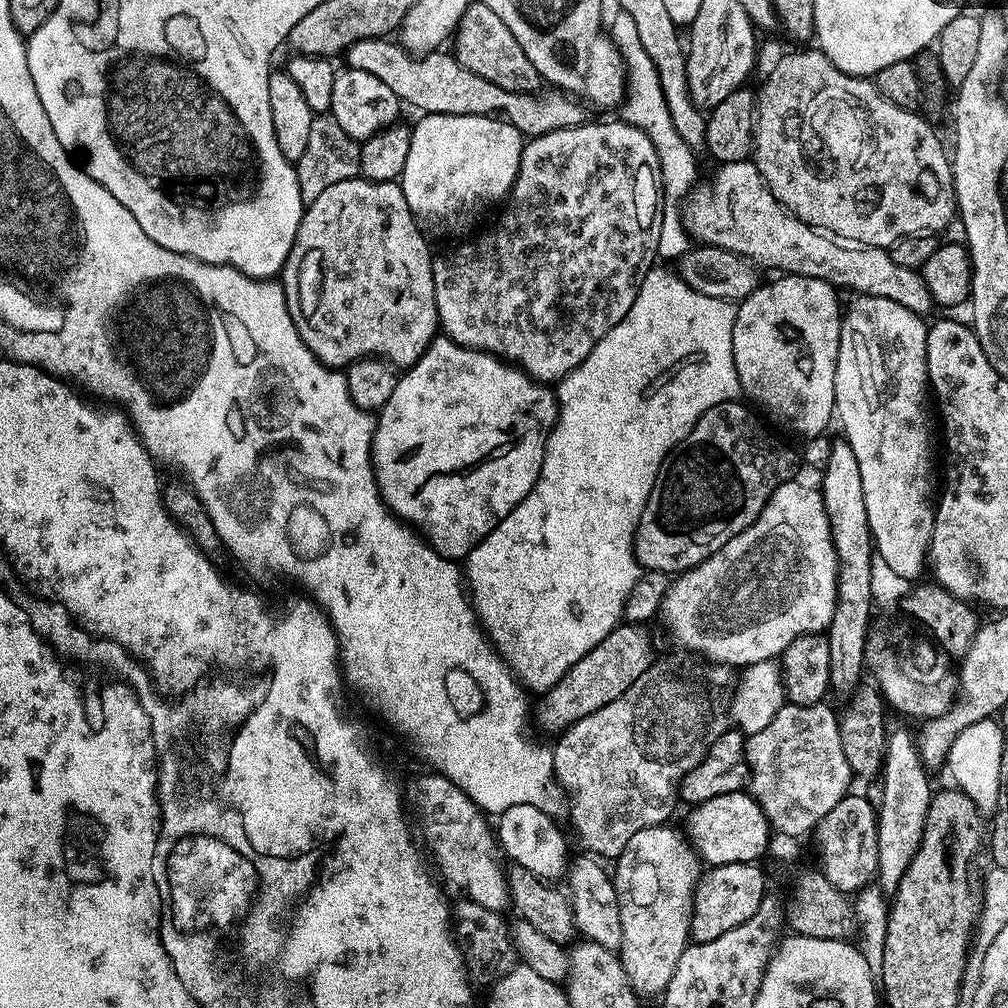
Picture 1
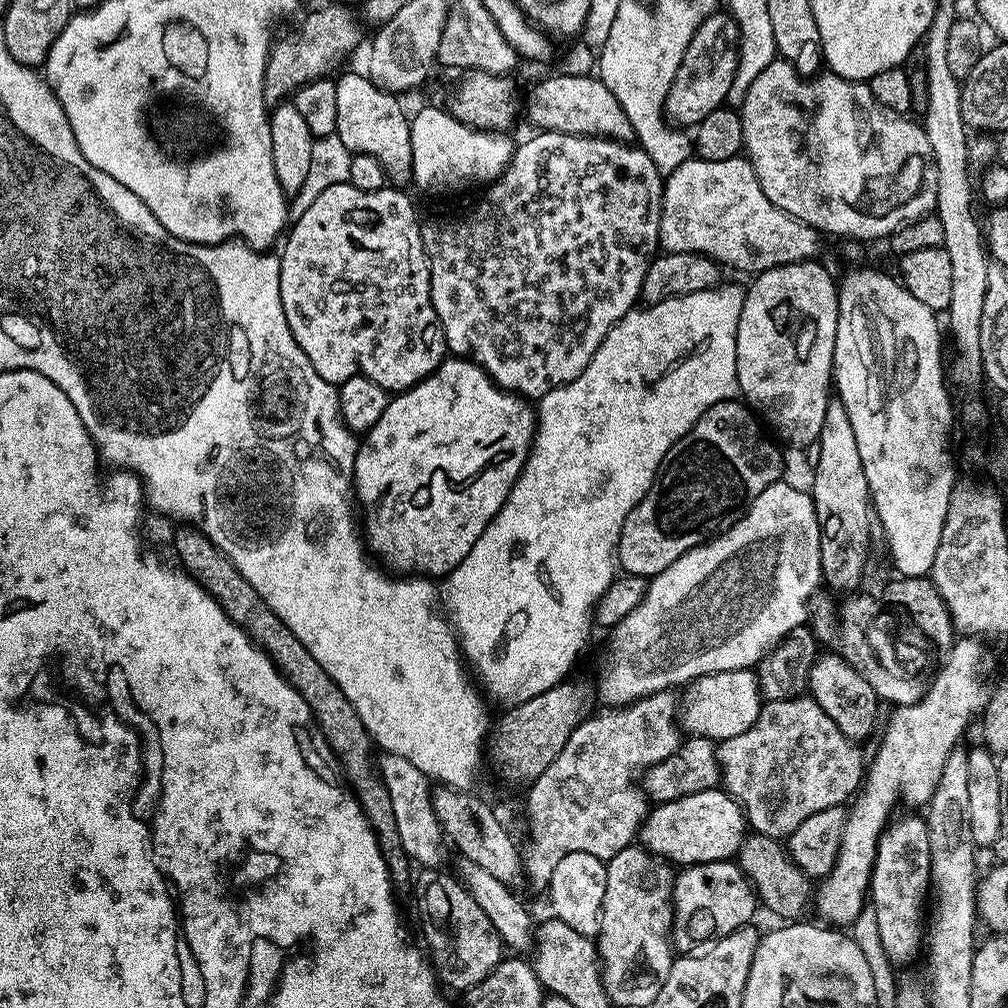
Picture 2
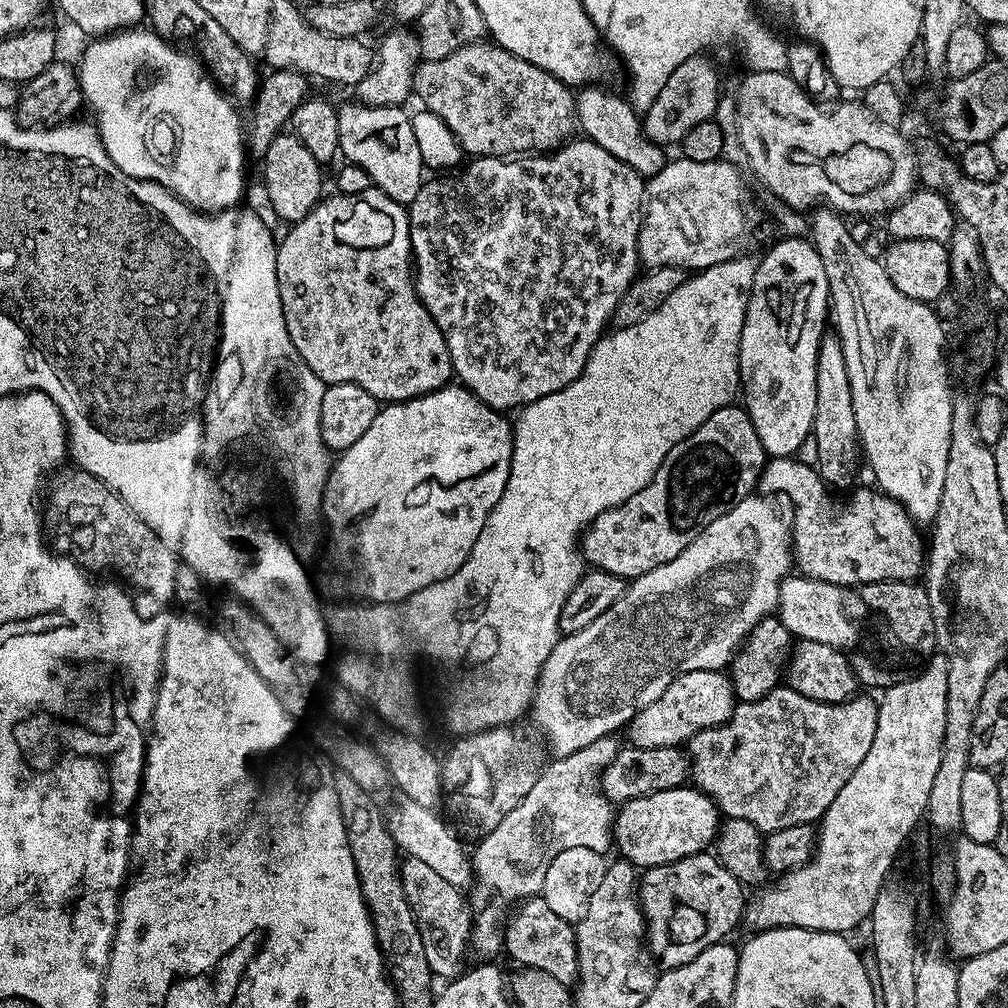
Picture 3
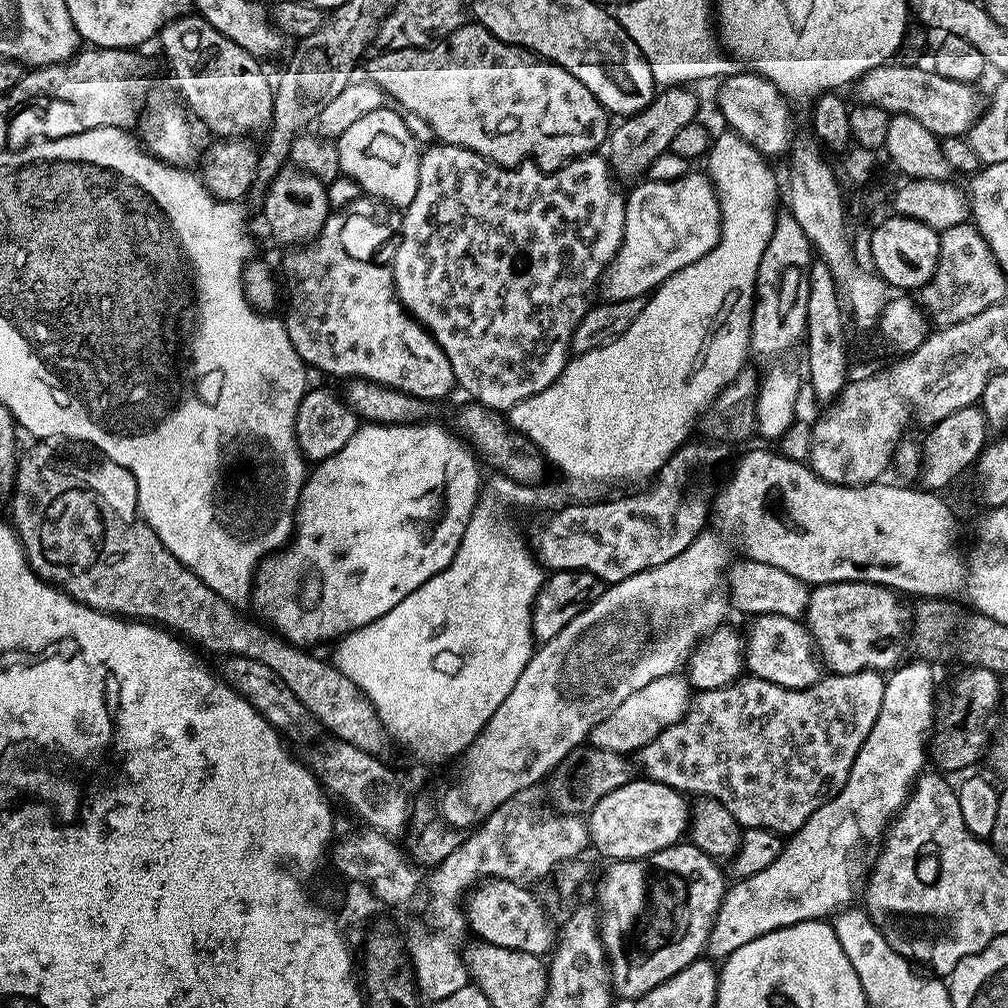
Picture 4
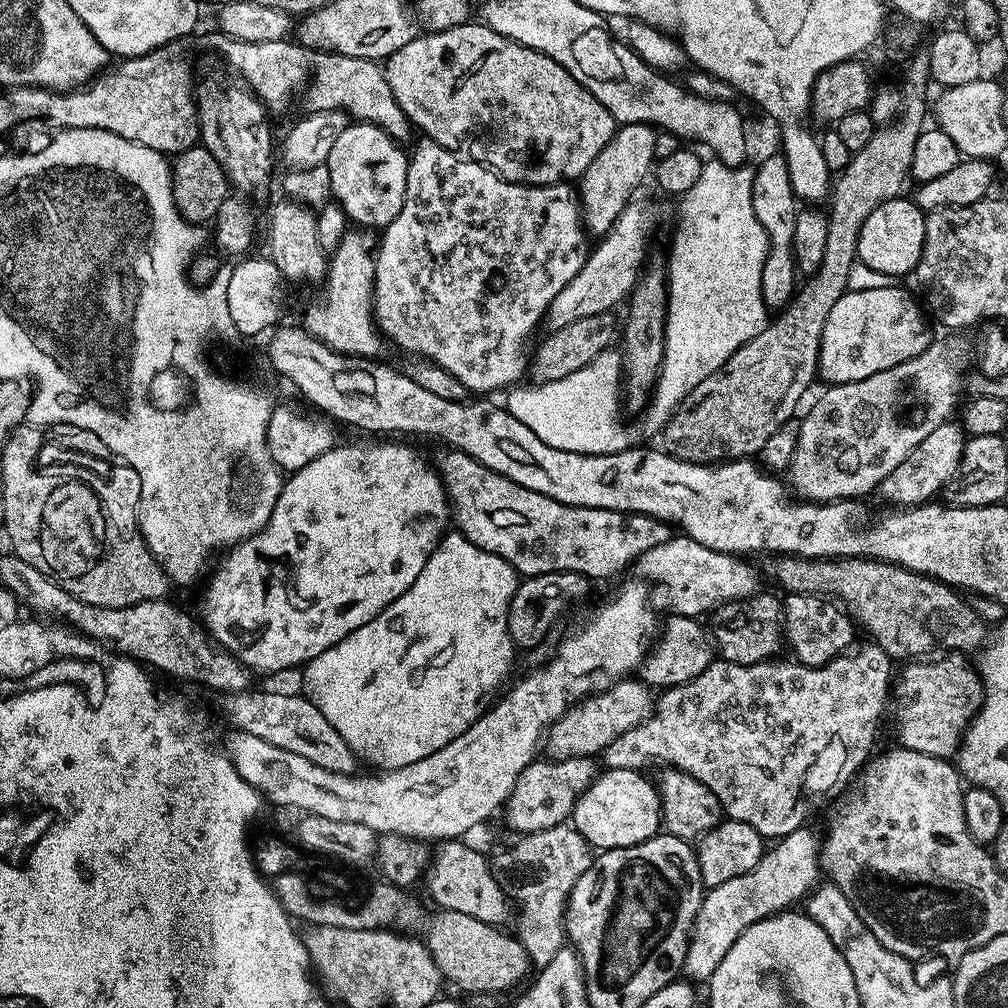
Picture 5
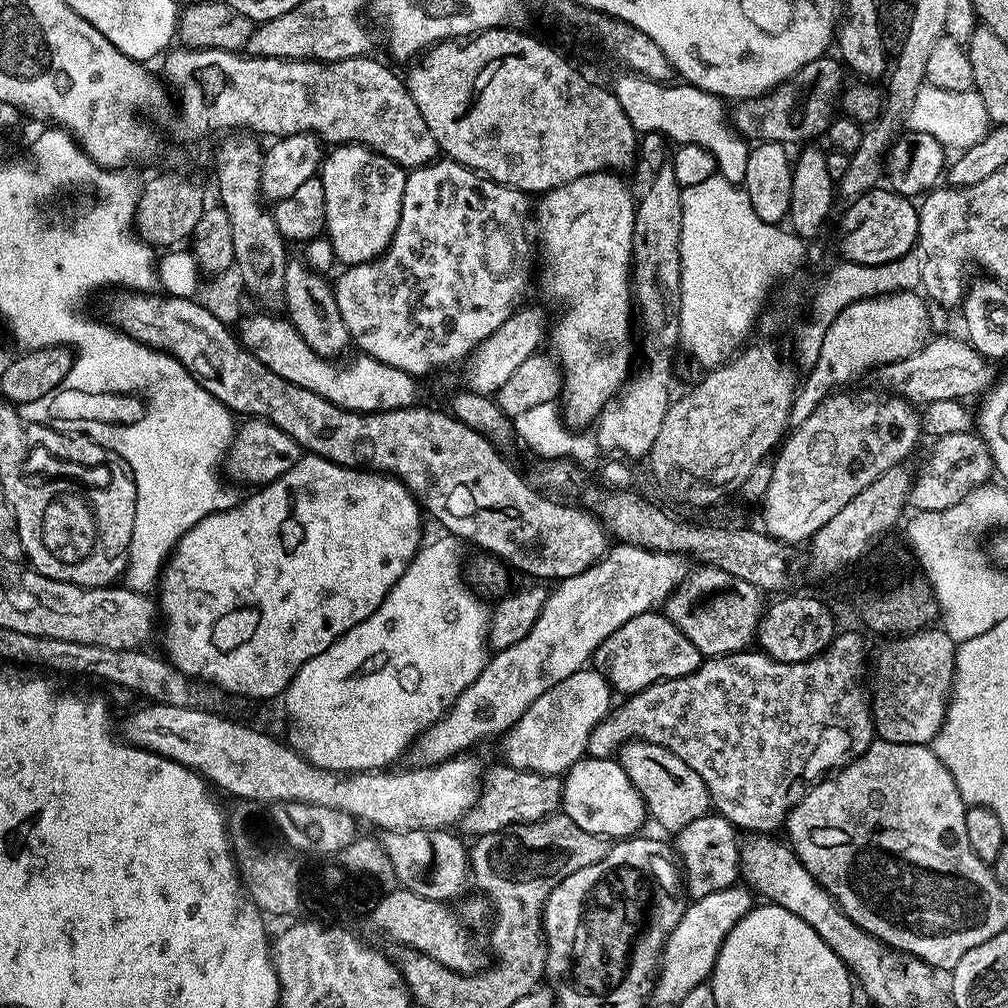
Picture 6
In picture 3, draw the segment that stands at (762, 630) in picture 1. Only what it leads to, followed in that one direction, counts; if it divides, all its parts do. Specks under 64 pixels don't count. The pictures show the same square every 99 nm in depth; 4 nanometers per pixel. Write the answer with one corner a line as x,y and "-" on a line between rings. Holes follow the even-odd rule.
753,494
742,502
738,502
733,508
726,510
726,514
722,514
722,518
714,518
714,522
710,522
710,526
706,526
706,530
702,530
702,534
698,534
698,538
694,538
694,542
690,542
690,546
686,546
686,550
682,550
682,554
678,554
678,558
670,558
670,562
637,576
627,585
621,597
608,610
602,611
598,618
594,618
588,626
582,627
576,633
561,635
554,650
550,650
550,658
546,658
546,662
542,666
540,677
536,683
536,692
532,695
530,705
530,717
532,716
534,722
532,724
542,733
547,751
553,757
569,756
574,754
574,750
582,750
582,746
590,746
590,742
598,742
598,738
619,733
620,727
621,731
642,709
650,706
650,702
658,699
666,690
666,686
670,686
670,682
674,682
682,674
694,670
725,669
731,665
736,649
747,638
756,623
759,620
765,620
767,616
773,615
777,611
780,584
793,571
794,557
789,525
786,523
785,517
783,520
776,513
775,506
768,500
771,499
760,494

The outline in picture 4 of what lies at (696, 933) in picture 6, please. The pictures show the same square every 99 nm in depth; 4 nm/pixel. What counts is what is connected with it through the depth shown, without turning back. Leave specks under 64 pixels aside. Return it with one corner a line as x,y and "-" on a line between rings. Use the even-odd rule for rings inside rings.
919,658
913,660
913,664
901,663
891,673
893,676
889,675
885,679
882,710
878,710
878,718
866,742
862,742
854,758
854,766
842,787
829,796
821,808
814,810
814,814
806,818
806,822
798,831
791,833
784,840
784,848
778,858
774,858
774,862
766,866
766,870
745,880
736,880
733,888
731,885
725,891
722,906
710,930
706,949
707,955
713,961
723,962
730,954
734,954
734,950
746,946
746,942
754,942
754,938
762,938
762,934
770,934
779,928
801,924
807,920
824,920
831,917
849,907
853,903
852,895
861,891
862,881
866,876
866,865
869,863
868,847
871,844
879,845
883,841
888,825
896,819
900,809
908,801
908,795
915,788
916,779
925,771
926,749
929,747
930,733
938,716
933,665

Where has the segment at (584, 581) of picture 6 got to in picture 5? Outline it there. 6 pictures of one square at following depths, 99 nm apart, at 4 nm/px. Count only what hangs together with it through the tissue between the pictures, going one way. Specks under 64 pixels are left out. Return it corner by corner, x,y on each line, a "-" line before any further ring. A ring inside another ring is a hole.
678,534
640,555
635,562
634,571
639,581
666,587
657,596
655,593
654,600
659,607
666,607
666,612
671,615
695,619
730,601
744,600
756,594
760,586
756,572
741,560
741,557
710,550
689,536

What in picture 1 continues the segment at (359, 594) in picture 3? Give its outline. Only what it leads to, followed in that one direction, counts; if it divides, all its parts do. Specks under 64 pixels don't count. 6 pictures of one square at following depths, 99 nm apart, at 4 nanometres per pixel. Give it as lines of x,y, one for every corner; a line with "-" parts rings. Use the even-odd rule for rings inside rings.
437,335
430,342
430,346
426,346
418,362
399,373
394,394
390,394
386,406
375,417
372,429
372,469
376,472
376,485
380,488
381,500
393,516
418,530
439,556
444,556
447,560
463,561
470,554
470,550
474,550
474,546
478,546
478,542
482,542
486,534
490,534
490,530
494,530
494,526
498,526
498,522
502,522
502,518
506,518
506,514
510,514
510,510
514,510
514,506
518,506
518,502
526,498
526,494
530,494
534,482
538,482
550,426
556,422
557,407
556,393
547,383
533,380
527,372
498,356
479,352
477,348
463,348
447,336

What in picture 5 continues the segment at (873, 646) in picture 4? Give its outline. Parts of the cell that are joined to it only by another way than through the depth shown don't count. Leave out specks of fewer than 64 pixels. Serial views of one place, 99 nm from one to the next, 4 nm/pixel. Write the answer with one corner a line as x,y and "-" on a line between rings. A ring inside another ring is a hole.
806,594
785,595
782,603
784,606
783,643
796,655
793,656
795,663
805,664
808,668
817,668
836,656
844,655
853,647
852,639
855,638
857,629
854,627
852,617
844,611
843,607
825,602
819,596

